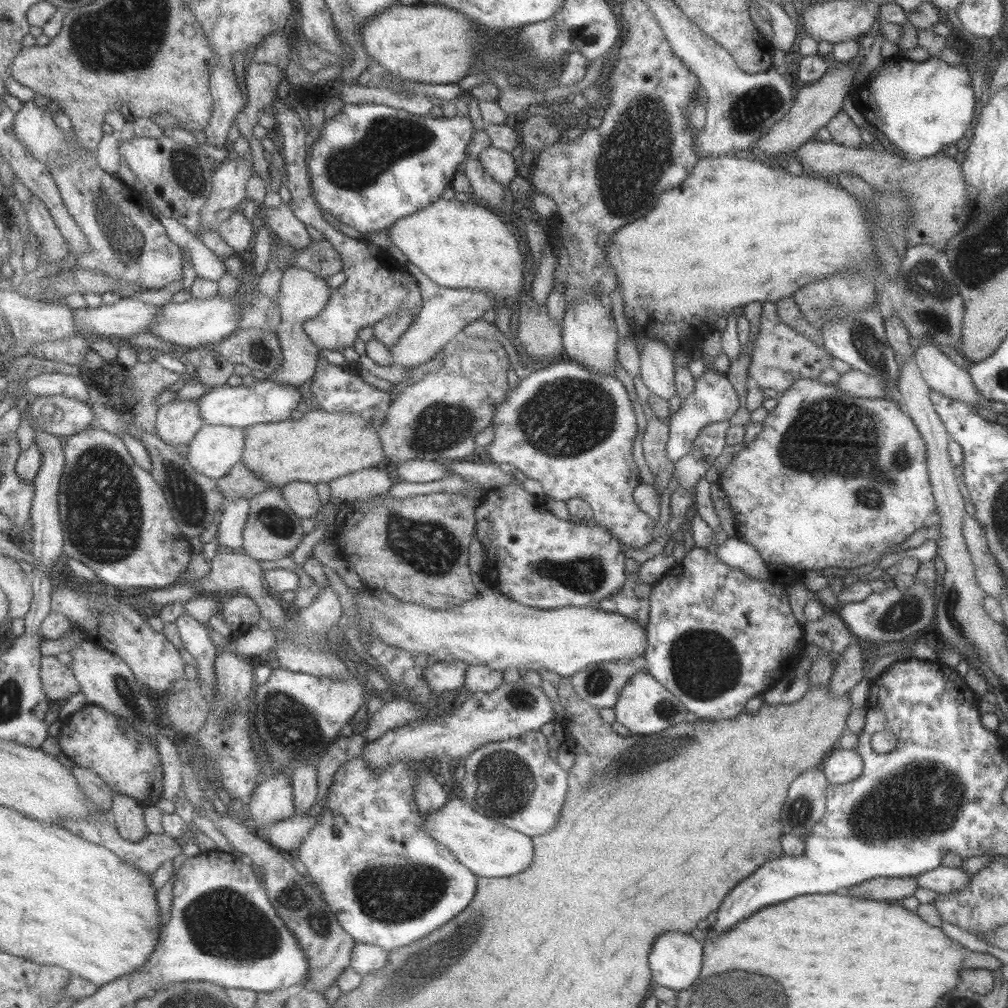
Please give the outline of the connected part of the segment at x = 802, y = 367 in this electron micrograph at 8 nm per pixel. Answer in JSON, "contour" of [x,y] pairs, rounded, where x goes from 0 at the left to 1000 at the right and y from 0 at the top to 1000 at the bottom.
{"contour":[[[759,300],[755,305],[753,330],[746,339],[741,377],[753,386],[765,385],[775,391],[782,387],[794,375],[809,376],[813,370],[822,364],[825,353],[805,336],[791,331],[771,314],[768,300]]]}

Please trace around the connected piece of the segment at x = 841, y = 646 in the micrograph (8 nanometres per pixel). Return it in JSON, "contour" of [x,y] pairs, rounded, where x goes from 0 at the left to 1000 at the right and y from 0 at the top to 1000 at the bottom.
{"contour":[[[820,605],[811,615],[800,616],[796,622],[801,639],[809,639],[818,646],[836,647],[846,634],[838,618],[831,612],[829,606]]]}

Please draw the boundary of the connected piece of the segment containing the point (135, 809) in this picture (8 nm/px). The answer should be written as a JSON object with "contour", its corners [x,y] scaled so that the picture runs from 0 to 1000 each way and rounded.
{"contour":[[[112,788],[111,814],[119,823],[120,829],[130,835],[140,835],[147,827],[145,809],[141,798],[126,788]]]}

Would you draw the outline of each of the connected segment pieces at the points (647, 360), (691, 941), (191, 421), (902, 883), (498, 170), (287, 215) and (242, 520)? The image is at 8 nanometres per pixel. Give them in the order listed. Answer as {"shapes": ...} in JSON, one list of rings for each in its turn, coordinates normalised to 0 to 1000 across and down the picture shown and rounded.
{"shapes":[[[[643,337],[635,355],[635,376],[645,391],[663,398],[671,390],[667,349],[653,337]]],[[[657,925],[646,937],[643,959],[647,974],[671,985],[682,980],[694,965],[696,937],[684,926]]],[[[199,395],[171,398],[160,404],[155,419],[155,432],[173,446],[188,440],[203,423],[199,414]]],[[[898,869],[897,871],[864,871],[864,873],[853,875],[848,879],[832,881],[828,887],[848,889],[860,893],[872,893],[882,895],[893,895],[893,892],[906,889],[910,881],[908,871]]],[[[487,144],[475,155],[481,169],[496,182],[507,183],[515,171],[515,158],[510,157],[507,151]]],[[[288,202],[267,206],[263,217],[270,231],[292,244],[295,249],[310,243],[313,239],[307,230],[306,224],[293,214]]],[[[238,494],[226,497],[216,522],[216,541],[233,547],[242,545],[241,535],[249,506],[249,496]]]]}

